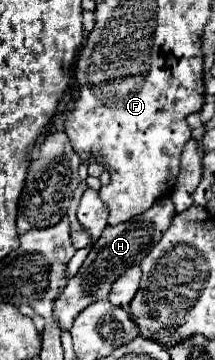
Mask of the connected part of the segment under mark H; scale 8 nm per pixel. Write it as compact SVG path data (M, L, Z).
M167 198L167 202L165 200L155 202L155 206L151 206L151 210L139 214L137 218L131 218L131 220L119 224L119 226L107 226L103 230L99 240L93 242L93 246L89 250L89 256L81 264L79 272L69 280L63 294L55 302L55 316L57 316L59 326L63 330L69 330L73 326L75 316L81 310L85 310L89 304L93 304L97 300L105 300L109 296L113 282L127 268L139 264L143 260L143 256L151 250L151 246L155 246L155 242L159 242L163 232L169 228L169 222L171 222L173 214L175 214L173 202Z

